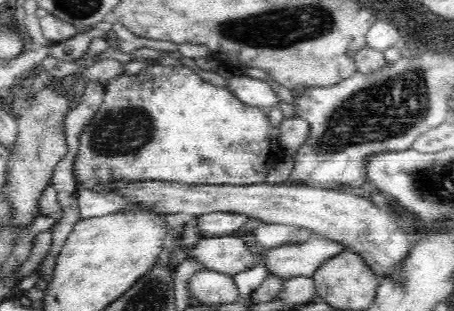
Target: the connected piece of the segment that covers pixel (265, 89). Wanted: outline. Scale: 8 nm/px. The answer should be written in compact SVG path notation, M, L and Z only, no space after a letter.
M238 75L228 79L227 87L238 99L246 105L262 106L271 109L279 106L279 97L276 96L272 86L260 79L252 79L246 75Z

